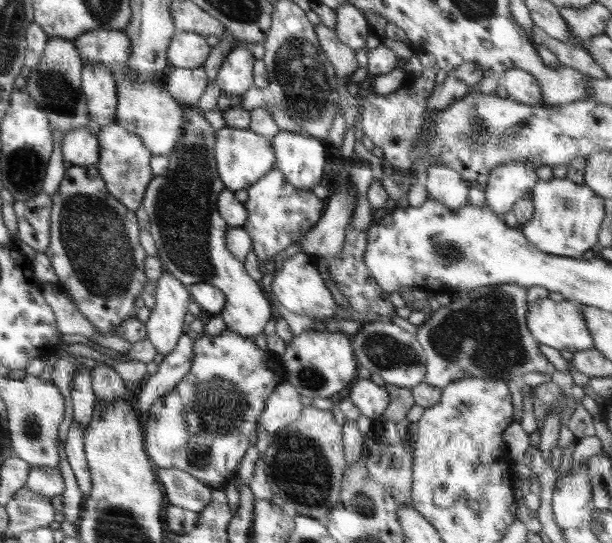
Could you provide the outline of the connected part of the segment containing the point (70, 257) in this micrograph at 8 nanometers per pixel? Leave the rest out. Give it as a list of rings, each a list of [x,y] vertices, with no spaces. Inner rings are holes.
[[[96,164],[71,165],[65,169],[60,186],[51,194],[51,201],[51,238],[45,253],[58,277],[57,286],[99,333],[115,334],[123,322],[135,316],[134,302],[147,283],[144,263],[148,254],[139,243],[136,215],[107,191]]]

